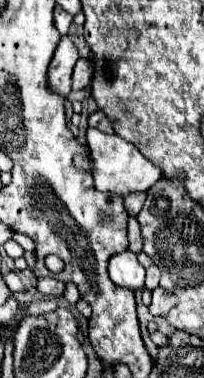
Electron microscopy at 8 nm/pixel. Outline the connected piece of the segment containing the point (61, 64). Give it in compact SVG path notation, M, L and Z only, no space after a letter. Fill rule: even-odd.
M62 37L56 47L56 53L52 57L50 69L48 69L50 89L62 97L66 97L70 93L70 77L72 77L72 69L76 65L76 61L78 61L76 45L72 43L70 37Z

